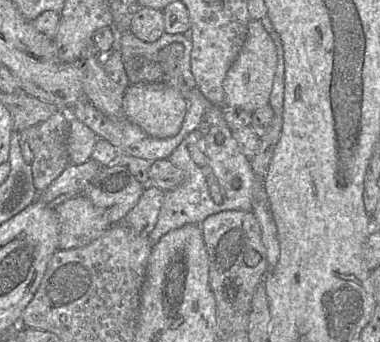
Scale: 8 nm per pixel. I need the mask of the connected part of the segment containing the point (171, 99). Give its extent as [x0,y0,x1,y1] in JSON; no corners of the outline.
[123,82,187,138]

